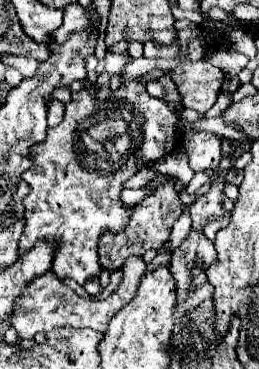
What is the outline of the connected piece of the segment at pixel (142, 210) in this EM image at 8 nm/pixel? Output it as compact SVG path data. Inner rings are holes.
M168 179L164 185L158 185L158 189L154 193L150 193L140 205L134 207L130 223L126 225L126 231L122 231L122 235L102 235L100 267L112 273L112 271L118 271L130 255L142 257L146 251L158 249L164 241L168 241L172 225L180 215L182 215L180 199L174 189L174 181Z

